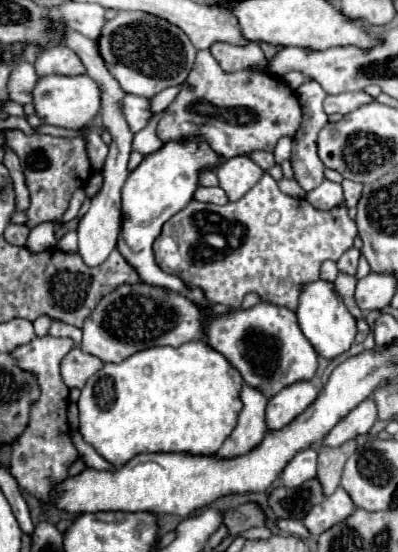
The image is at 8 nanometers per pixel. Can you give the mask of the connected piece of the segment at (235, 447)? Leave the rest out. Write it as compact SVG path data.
M243 384L241 402L243 402L243 410L239 414L237 428L231 432L231 436L223 442L223 446L217 452L217 456L221 458L233 458L233 456L247 454L263 440L267 432L265 408L269 404L269 398L263 392L255 390L253 386Z

